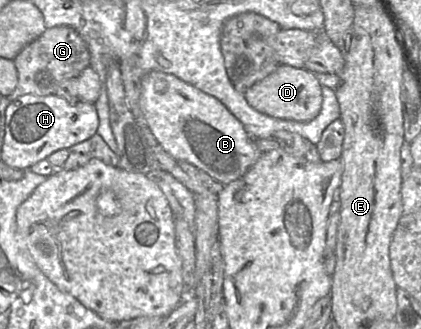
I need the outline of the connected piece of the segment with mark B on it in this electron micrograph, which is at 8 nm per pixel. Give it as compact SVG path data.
M146 73L141 79L140 106L150 131L166 153L203 171L222 185L242 177L261 156L254 143L256 138L247 134L241 122L218 99L172 74Z

